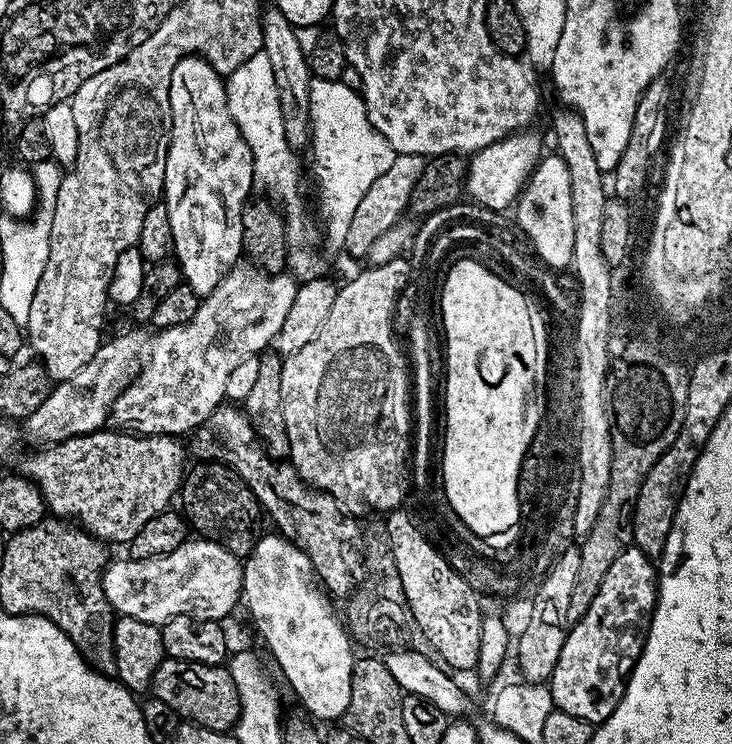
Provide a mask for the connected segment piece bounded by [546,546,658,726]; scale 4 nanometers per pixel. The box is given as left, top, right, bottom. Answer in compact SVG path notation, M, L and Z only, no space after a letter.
M635 546L622 550L622 554L614 558L610 570L606 570L606 578L602 578L602 586L598 586L598 594L594 594L594 602L590 602L590 610L586 610L586 614L582 614L582 618L569 627L566 642L562 642L558 666L554 666L552 678L546 684L552 692L555 711L574 714L574 718L582 718L593 726L603 724L606 718L610 718L610 714L614 714L628 676L644 651L644 639L648 637L652 612L656 608L657 579L658 568L653 557L642 554L642 550Z

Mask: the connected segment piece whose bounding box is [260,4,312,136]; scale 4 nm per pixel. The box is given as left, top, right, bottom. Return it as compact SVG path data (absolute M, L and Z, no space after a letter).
M274 4L267 5L261 11L260 21L263 30L264 53L270 61L274 82L278 87L279 105L282 106L282 116L285 132L290 136L304 135L311 127L309 118L309 86L312 75L308 66L307 53L302 50L295 34L295 28Z

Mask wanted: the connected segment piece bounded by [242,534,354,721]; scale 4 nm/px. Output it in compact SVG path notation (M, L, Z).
M264 534L254 546L252 553L243 561L243 566L243 603L245 605L248 603L248 612L252 615L252 620L256 623L265 646L272 651L281 674L288 679L293 694L304 703L305 710L303 711L312 718L317 716L320 720L339 721L350 706L354 644L347 631L335 632L335 628L342 624L341 619L338 616L336 618L332 613L332 608L328 605L329 597L318 587L314 579L312 563L306 558L304 549L297 548L291 540L285 540L279 534L273 534L273 536Z

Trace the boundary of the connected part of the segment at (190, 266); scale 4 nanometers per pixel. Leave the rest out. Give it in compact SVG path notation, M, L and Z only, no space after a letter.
M183 56L178 66L174 66L174 74L170 76L170 106L172 126L162 200L168 206L170 230L174 230L174 259L180 266L183 283L203 298L216 289L231 268L236 267L244 251L242 210L253 195L252 155L228 109L225 81L200 56Z

